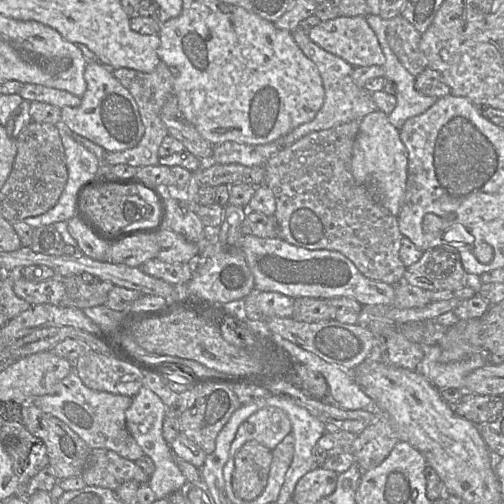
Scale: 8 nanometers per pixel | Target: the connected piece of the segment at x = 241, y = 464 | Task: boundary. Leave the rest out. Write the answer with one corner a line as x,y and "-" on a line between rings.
255,440
246,442
237,452
232,488
237,496
251,501
266,488
272,464
272,450

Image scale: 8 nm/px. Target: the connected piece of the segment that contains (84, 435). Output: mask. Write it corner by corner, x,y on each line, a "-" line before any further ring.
74,363
73,370
56,386
54,393
36,397
30,403
64,422
90,449
108,449
131,461
145,455
126,426
125,412
130,407
132,398
86,387
74,369

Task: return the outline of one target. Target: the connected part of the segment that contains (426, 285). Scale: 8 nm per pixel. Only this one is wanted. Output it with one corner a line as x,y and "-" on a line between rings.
440,245
423,251
421,258
406,268
403,281
427,291
459,289
467,286
458,252

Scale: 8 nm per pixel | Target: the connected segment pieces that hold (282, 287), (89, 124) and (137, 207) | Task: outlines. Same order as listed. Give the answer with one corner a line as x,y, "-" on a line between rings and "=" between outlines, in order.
242,237
242,251
253,274
255,289
278,292
291,298
331,299
349,297
361,305
393,305
395,285
365,277
343,254
332,250
309,250
281,238
=
87,61
84,78
87,89
78,107
61,108
61,121
74,133
104,148
107,152
123,151
138,145
144,126
136,101
113,75
110,68
99,61
=
115,184
91,186
80,197
83,216
100,230
116,235
128,225
149,218
152,209
138,195
115,194
109,191

